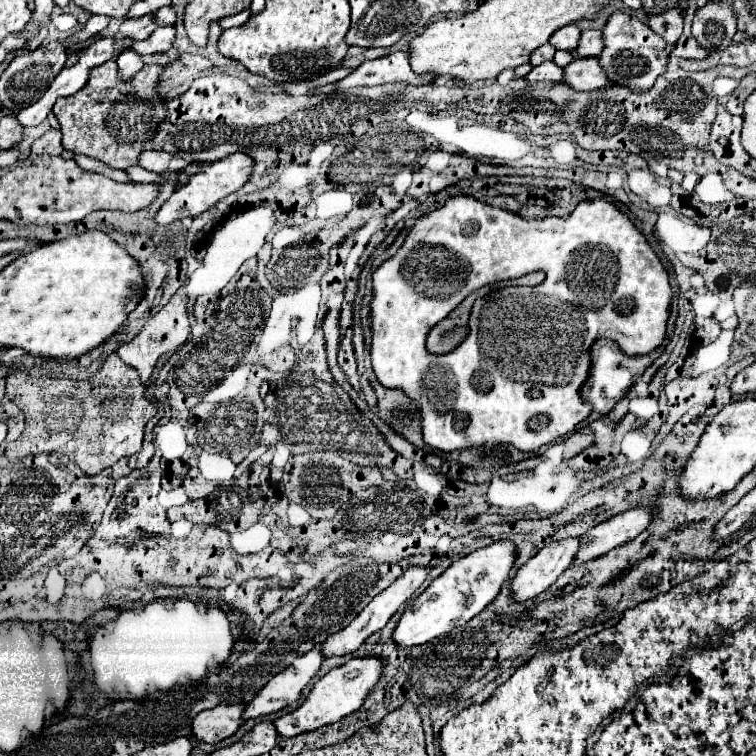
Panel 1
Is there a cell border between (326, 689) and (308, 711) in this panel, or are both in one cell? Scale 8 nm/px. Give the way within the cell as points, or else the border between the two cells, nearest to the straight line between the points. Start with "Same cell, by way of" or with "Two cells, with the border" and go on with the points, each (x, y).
Same cell, by way of (316, 700)

